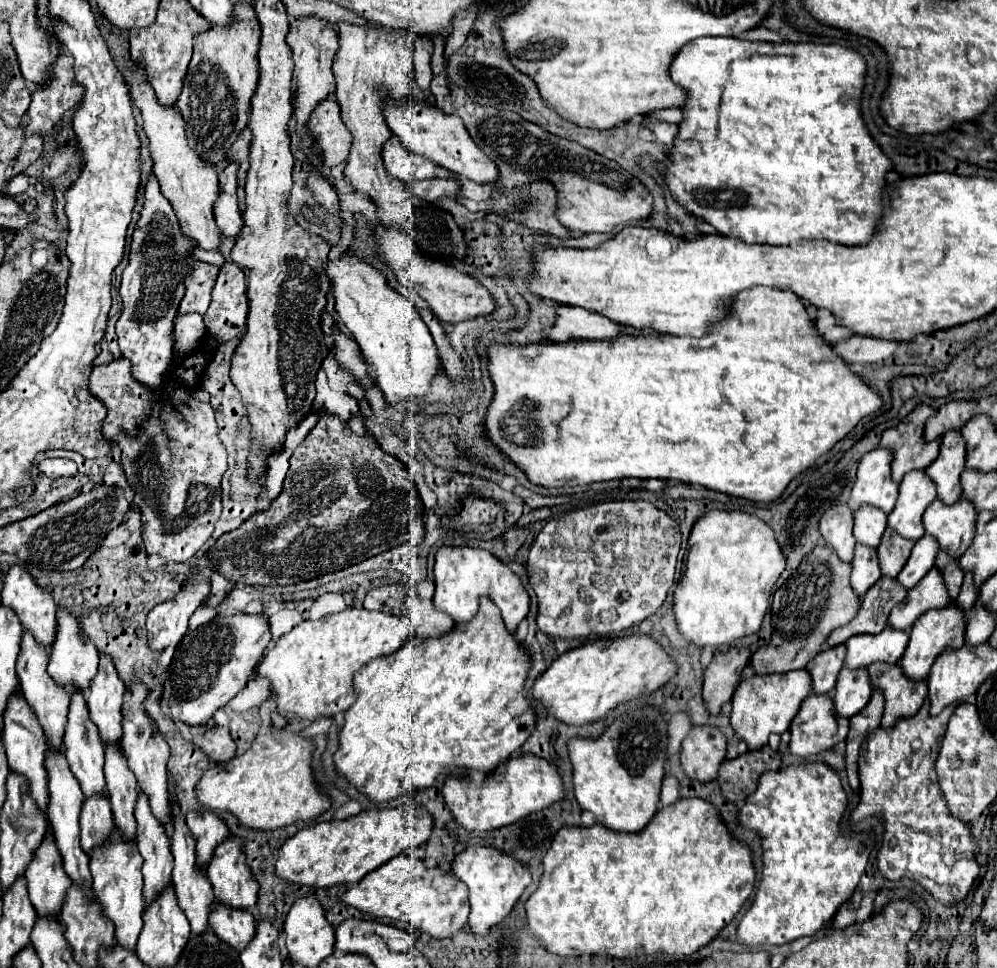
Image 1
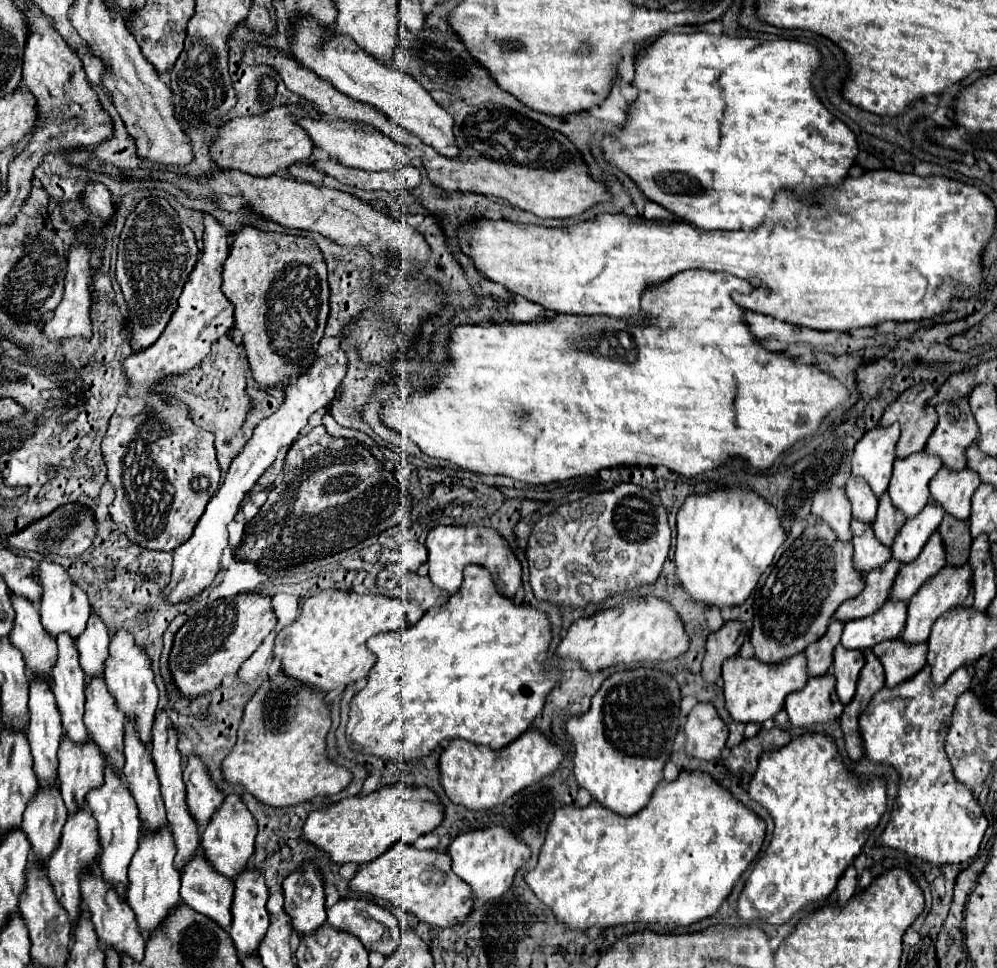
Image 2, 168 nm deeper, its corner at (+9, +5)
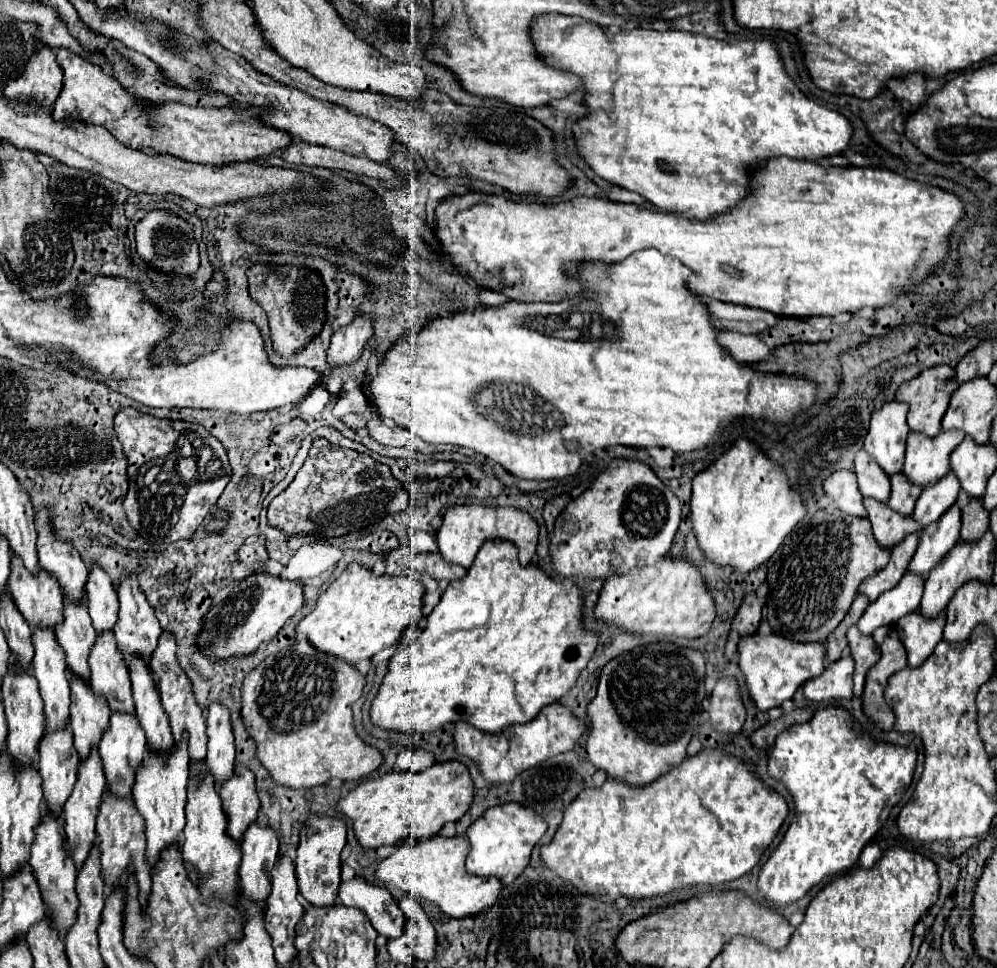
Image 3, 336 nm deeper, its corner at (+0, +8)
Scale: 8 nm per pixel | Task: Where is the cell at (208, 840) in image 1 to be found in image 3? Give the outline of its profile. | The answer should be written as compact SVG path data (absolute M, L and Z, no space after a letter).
M211 704L207 714L207 770L217 786L233 778L235 742L229 724L229 712L221 704Z

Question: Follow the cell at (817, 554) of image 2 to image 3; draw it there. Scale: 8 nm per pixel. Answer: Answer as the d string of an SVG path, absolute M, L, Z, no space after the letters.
M817 512L811 522L799 524L775 560L767 568L767 602L765 602L765 620L769 622L773 634L795 640L795 642L825 642L827 636L841 624L851 602L857 596L859 584L877 574L889 562L889 552L877 548L873 540L869 520L857 520L845 512Z

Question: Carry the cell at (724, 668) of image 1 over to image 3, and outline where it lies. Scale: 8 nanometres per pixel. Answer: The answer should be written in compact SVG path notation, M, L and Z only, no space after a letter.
M751 594L741 602L741 606L739 606L735 618L733 618L731 632L729 632L729 638L727 638L727 644L725 644L725 658L727 660L733 660L733 656L737 652L737 642L743 636L757 632L759 622L761 622L761 604L757 602L755 594Z

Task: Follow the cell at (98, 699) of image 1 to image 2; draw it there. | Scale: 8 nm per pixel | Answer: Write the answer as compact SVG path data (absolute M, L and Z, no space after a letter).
M90 611L90 619L86 623L84 635L76 639L76 645L80 651L80 665L88 679L104 673L104 661L108 657L108 643L110 643L108 627L104 627L104 621L100 619L100 615L96 615L96 611Z

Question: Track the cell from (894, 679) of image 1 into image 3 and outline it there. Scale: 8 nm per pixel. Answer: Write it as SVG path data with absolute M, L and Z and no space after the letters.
M913 612L913 616L905 616L905 620L897 622L899 640L907 652L907 666L921 666L935 646L941 642L941 632L945 626L945 612L937 616L937 620L921 620L921 614Z

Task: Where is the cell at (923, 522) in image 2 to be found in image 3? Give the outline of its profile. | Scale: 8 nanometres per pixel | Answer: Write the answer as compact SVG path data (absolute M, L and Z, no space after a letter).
M949 472L945 480L937 484L937 488L925 488L925 492L921 492L911 518L917 524L921 524L921 528L937 522L955 504L957 494L959 494L957 478Z

